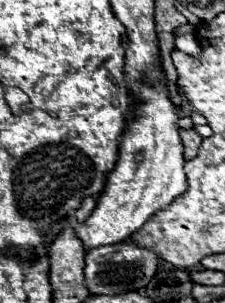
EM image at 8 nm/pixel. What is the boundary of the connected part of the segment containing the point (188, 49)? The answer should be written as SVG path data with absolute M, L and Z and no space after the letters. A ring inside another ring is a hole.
M189 33L189 35L179 35L177 41L175 41L175 45L177 45L179 49L183 49L185 53L191 53L191 55L199 53L199 43L197 43L197 37L195 37L193 33Z

